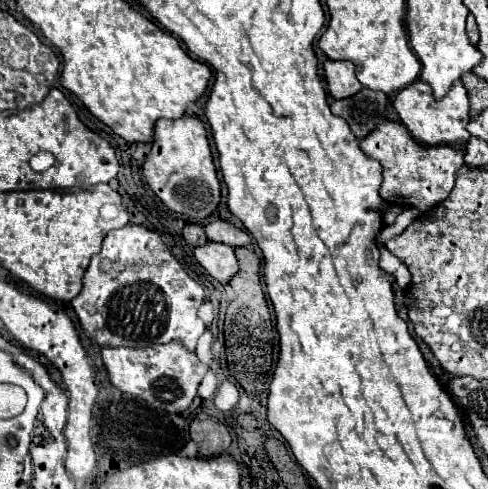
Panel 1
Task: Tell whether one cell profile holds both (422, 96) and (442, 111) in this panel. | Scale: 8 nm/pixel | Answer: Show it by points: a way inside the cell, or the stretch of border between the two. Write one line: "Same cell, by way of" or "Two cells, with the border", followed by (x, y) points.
Same cell, by way of (426, 112)

